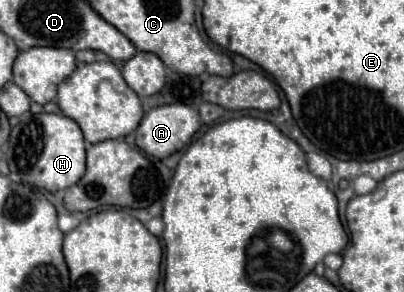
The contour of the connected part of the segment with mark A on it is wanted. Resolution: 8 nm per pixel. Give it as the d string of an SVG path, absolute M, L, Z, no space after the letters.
M170 103L150 109L136 129L136 145L164 159L180 151L200 127L200 115L186 103Z

